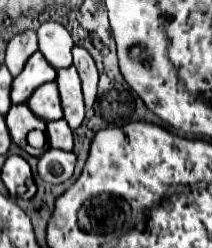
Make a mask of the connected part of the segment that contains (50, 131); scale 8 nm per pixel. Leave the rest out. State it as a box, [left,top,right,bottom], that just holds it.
[46,119,72,151]

